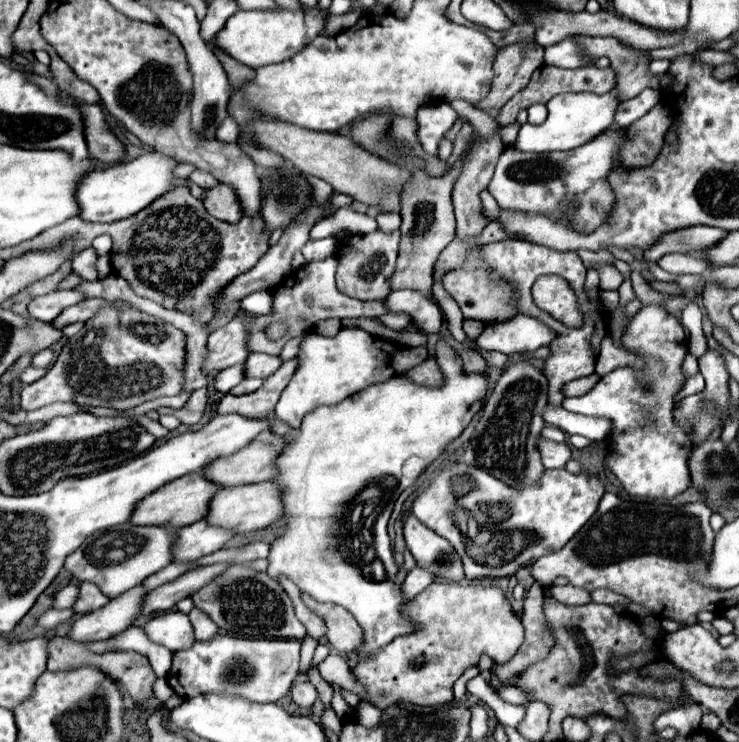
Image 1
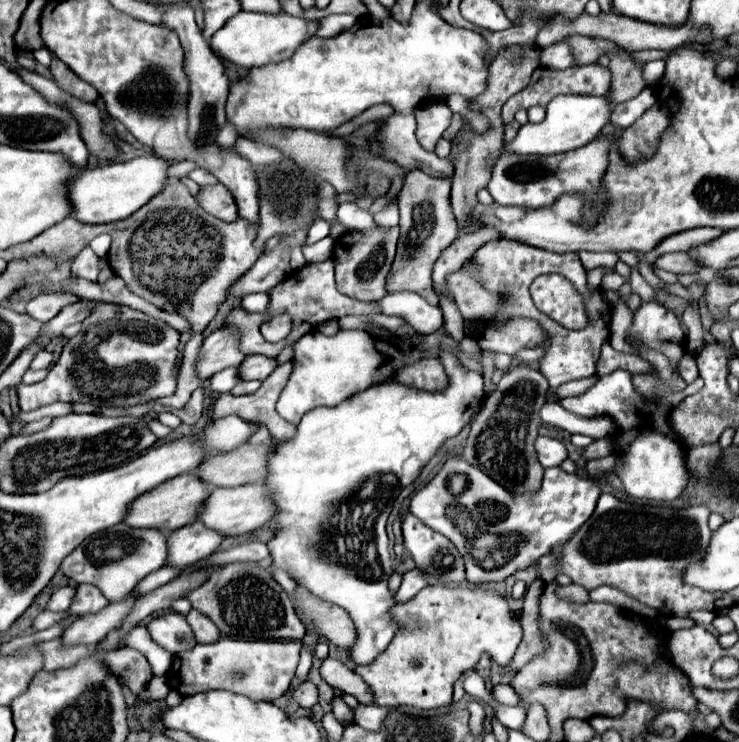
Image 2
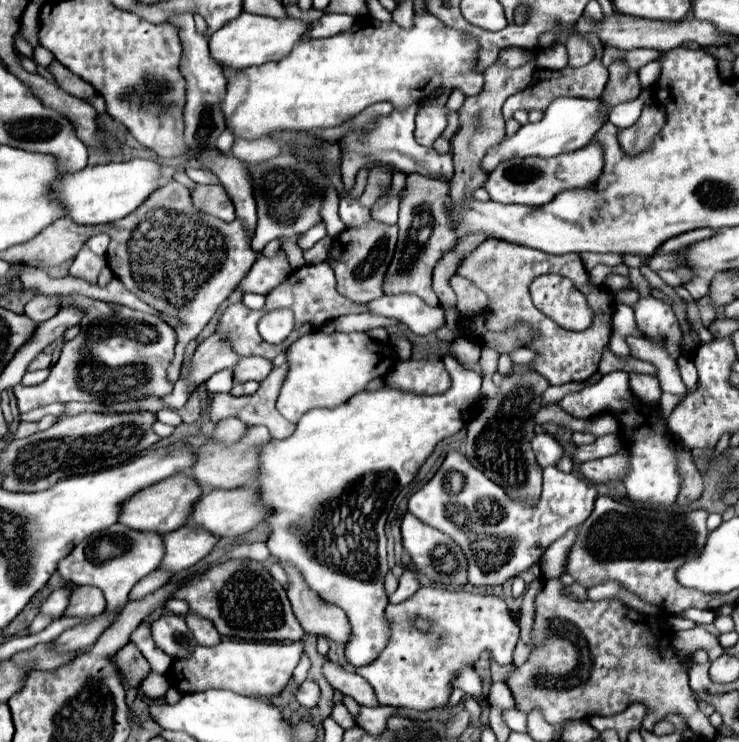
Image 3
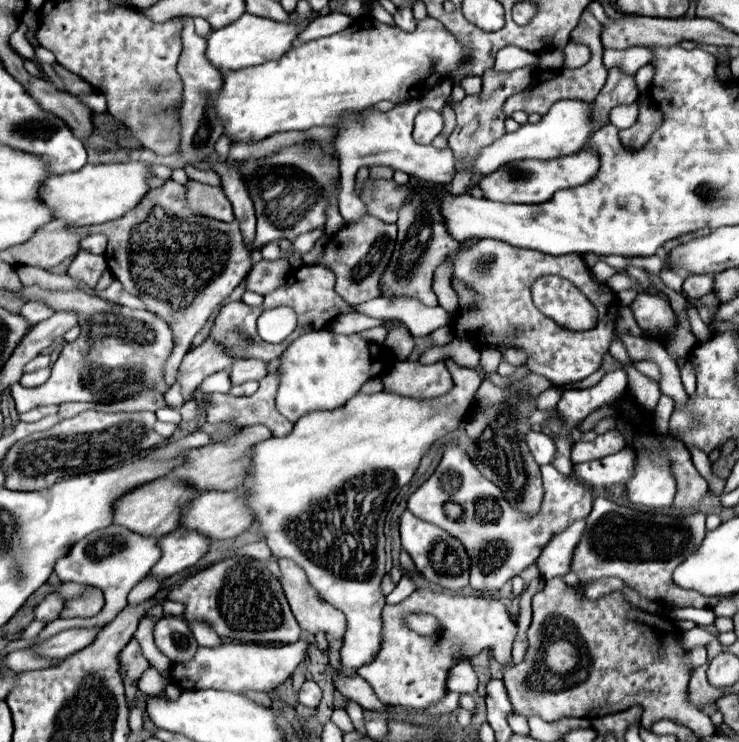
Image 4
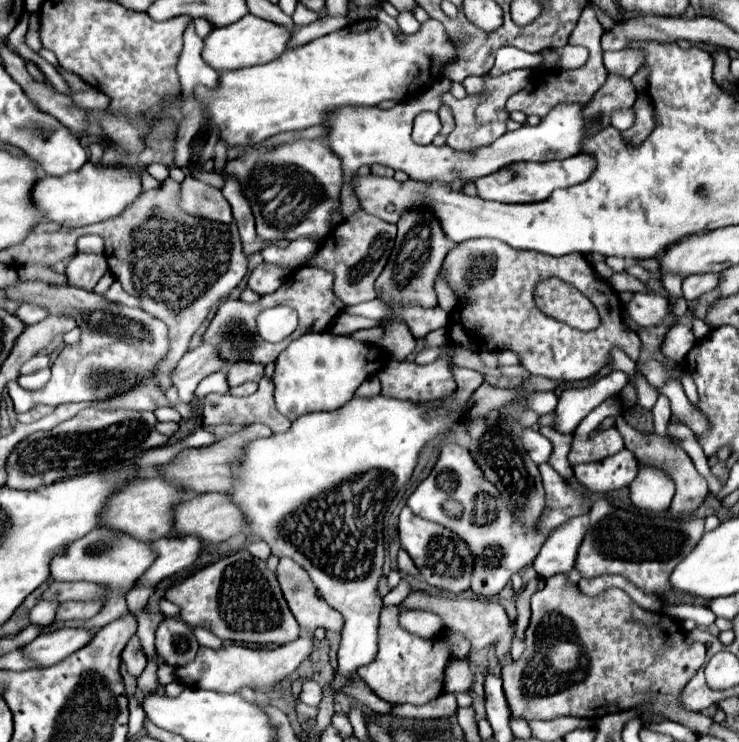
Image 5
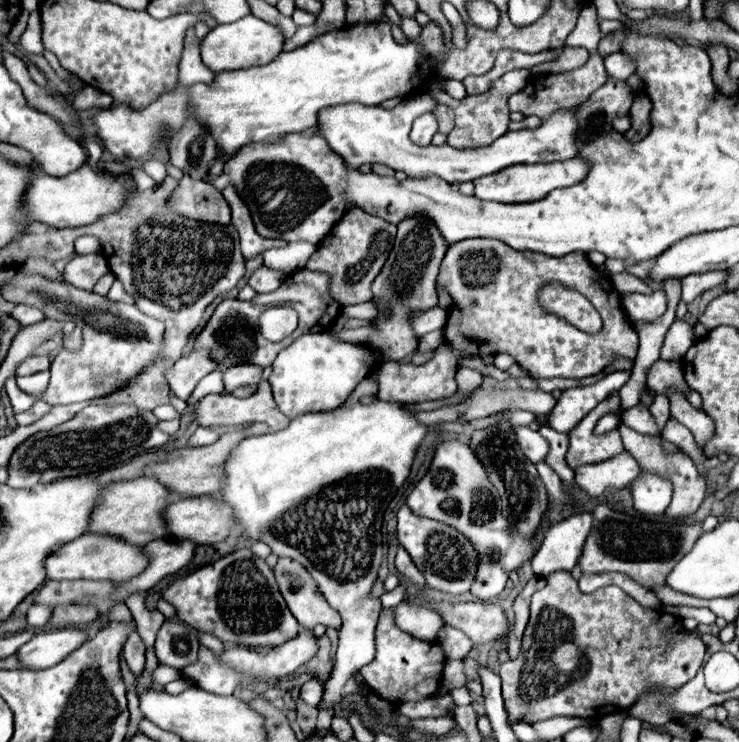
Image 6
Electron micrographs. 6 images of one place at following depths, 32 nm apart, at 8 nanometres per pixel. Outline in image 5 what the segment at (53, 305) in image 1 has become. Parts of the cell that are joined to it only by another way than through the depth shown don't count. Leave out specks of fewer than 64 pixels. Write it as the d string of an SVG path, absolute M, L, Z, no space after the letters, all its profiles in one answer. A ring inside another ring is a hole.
M20 304L18 310L14 312L14 316L18 316L24 324L36 324L36 322L44 320L48 316L48 312L40 306L34 306L34 304Z

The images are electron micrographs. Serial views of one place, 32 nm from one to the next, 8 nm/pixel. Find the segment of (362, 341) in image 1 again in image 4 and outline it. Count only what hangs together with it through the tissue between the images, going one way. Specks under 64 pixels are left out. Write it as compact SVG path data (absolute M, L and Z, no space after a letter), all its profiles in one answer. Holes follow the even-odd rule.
M330 330L308 332L294 340L280 356L278 366L278 394L276 406L282 416L290 422L296 422L300 416L314 410L334 410L344 406L360 386L384 372L384 368L394 362L394 356L388 348L366 342L358 334L334 334Z

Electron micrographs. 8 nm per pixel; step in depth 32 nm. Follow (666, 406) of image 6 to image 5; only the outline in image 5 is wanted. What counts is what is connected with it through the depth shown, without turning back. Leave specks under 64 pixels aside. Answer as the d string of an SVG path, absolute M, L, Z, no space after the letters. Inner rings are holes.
M663 394L659 395L652 409L652 415L654 419L655 433L665 436L672 412L670 401Z

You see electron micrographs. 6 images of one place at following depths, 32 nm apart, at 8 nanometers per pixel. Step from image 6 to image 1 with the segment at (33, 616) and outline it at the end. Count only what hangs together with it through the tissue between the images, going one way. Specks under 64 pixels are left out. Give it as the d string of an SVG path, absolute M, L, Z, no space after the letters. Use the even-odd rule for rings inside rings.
M68 584L66 588L62 588L60 592L54 594L54 600L52 600L52 608L70 608L74 604L78 596L78 586L76 584Z

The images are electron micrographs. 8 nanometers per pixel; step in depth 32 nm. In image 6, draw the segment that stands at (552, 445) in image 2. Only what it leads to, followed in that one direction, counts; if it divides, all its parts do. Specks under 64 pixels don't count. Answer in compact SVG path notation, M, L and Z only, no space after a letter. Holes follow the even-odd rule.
M512 426L512 432L516 436L516 442L520 444L520 450L524 452L524 456L528 456L528 460L532 460L532 462L544 460L546 452L548 452L548 442L538 432L534 432L526 426Z

